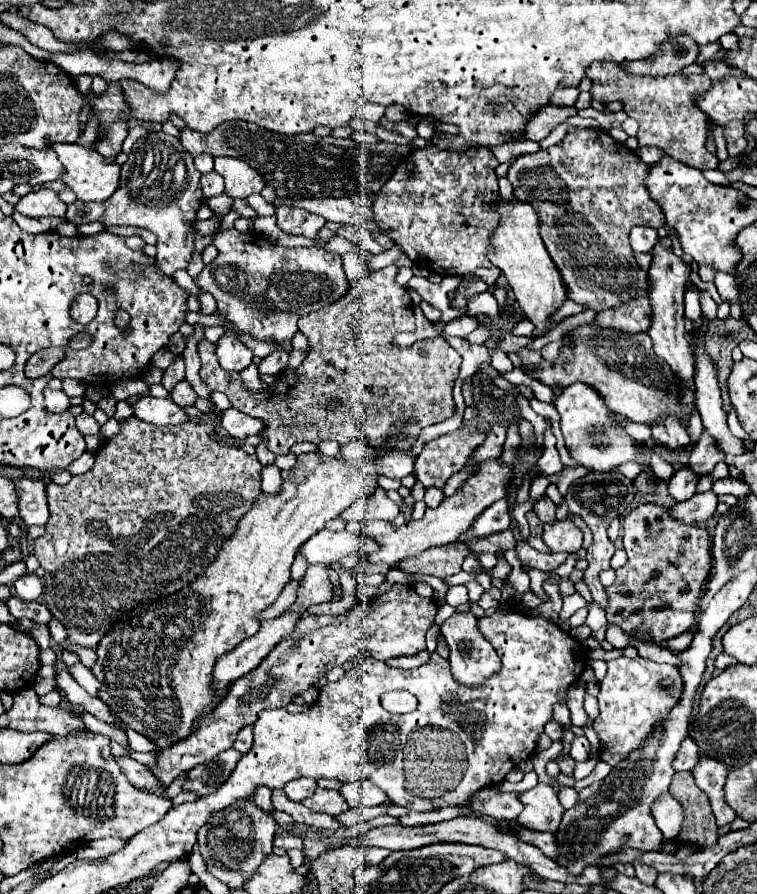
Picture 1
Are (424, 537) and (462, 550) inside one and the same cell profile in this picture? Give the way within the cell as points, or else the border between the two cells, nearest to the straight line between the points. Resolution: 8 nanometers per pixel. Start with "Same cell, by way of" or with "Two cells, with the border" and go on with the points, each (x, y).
Two cells, with the border (398, 564), (407, 558), (419, 557), (429, 548), (446, 546), (459, 540)

